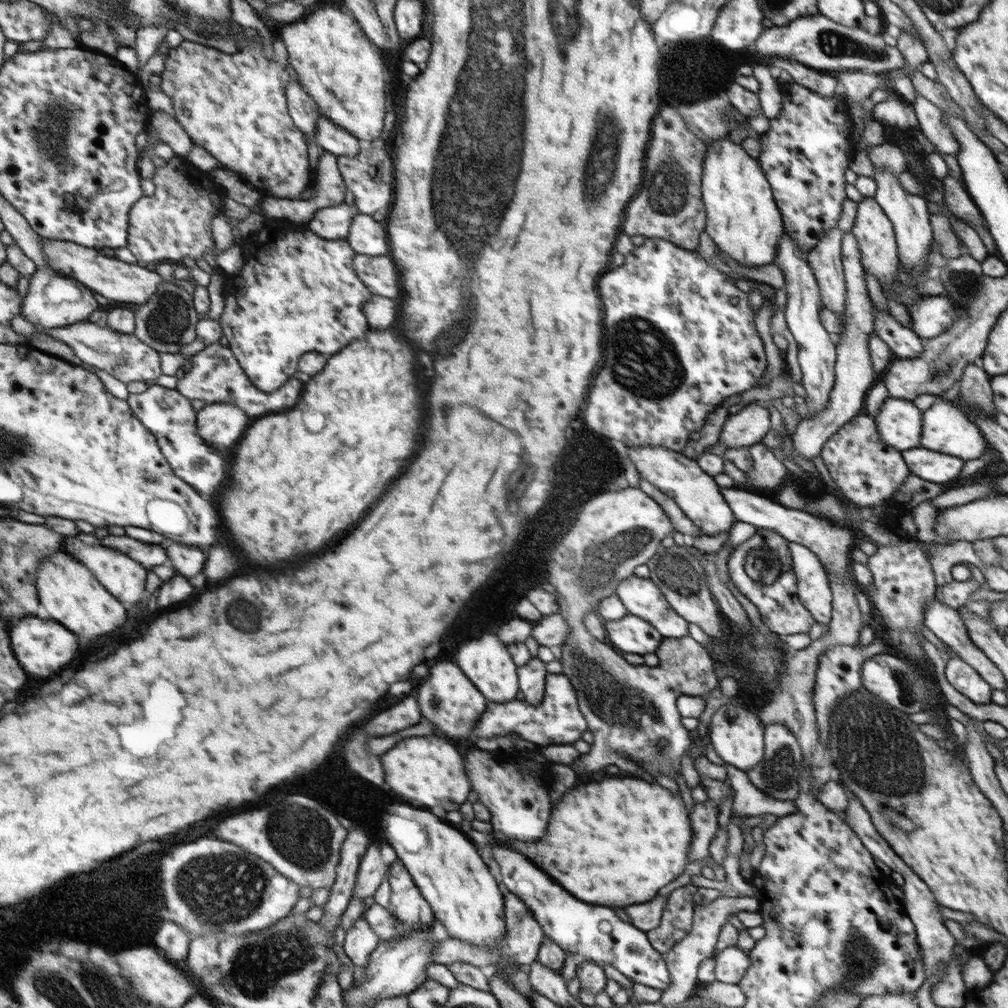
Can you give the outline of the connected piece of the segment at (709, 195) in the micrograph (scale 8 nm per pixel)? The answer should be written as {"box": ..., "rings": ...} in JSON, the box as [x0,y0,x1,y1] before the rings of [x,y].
{"box":[702,136,782,267],"rings":[[[728,136],[714,139],[707,144],[706,161],[702,182],[704,204],[707,205],[707,233],[724,253],[748,267],[767,266],[775,263],[776,251],[782,235],[782,219],[778,212],[779,205],[775,200],[774,190],[767,180],[767,175],[759,164],[758,158],[748,155],[742,144],[736,144]]]}

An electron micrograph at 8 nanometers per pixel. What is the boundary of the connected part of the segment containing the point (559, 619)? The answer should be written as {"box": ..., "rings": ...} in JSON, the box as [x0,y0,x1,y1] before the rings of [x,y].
{"box":[531,613,571,650],"rings":[[[554,613],[540,619],[533,625],[531,637],[538,644],[557,650],[571,632],[570,623],[562,613]]]}

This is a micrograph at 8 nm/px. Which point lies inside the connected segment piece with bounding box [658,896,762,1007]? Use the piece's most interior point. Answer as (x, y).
(682, 960)

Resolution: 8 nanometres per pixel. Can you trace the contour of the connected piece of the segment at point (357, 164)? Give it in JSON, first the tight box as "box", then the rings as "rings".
{"box":[339,141,394,215],"rings":[[[360,141],[361,151],[358,156],[340,156],[339,167],[347,182],[349,191],[354,194],[357,210],[365,215],[372,215],[378,210],[389,209],[393,202],[394,168],[386,148],[374,148],[372,141]]]}

